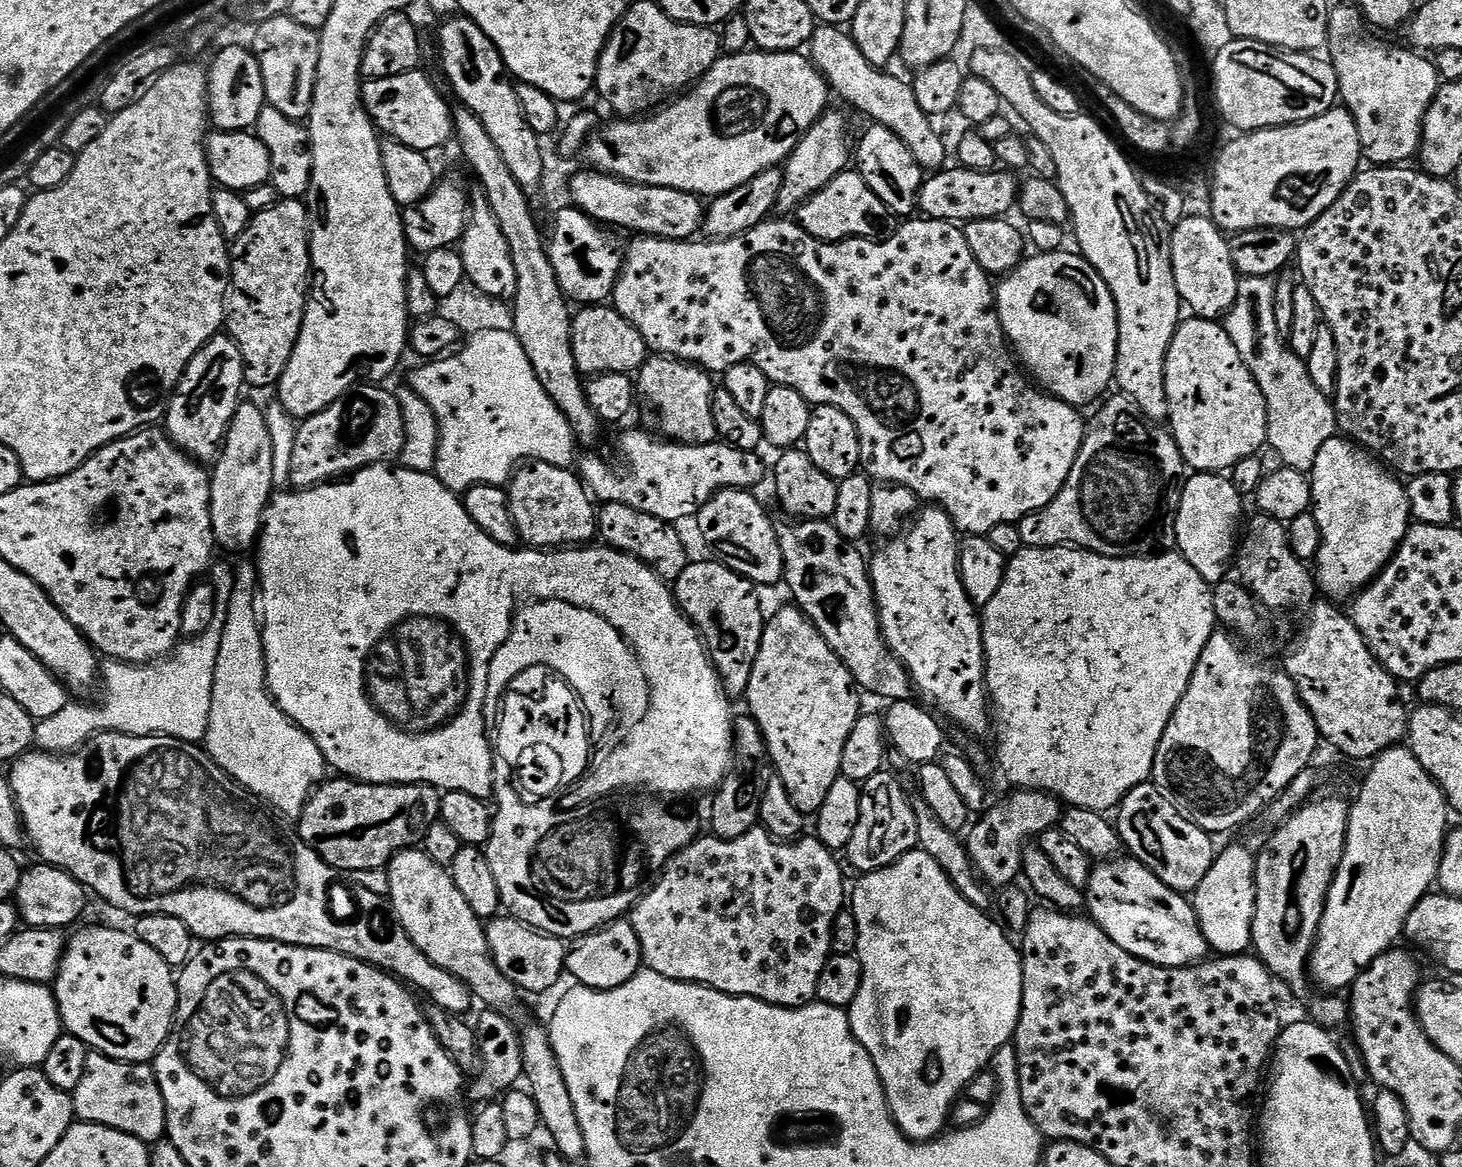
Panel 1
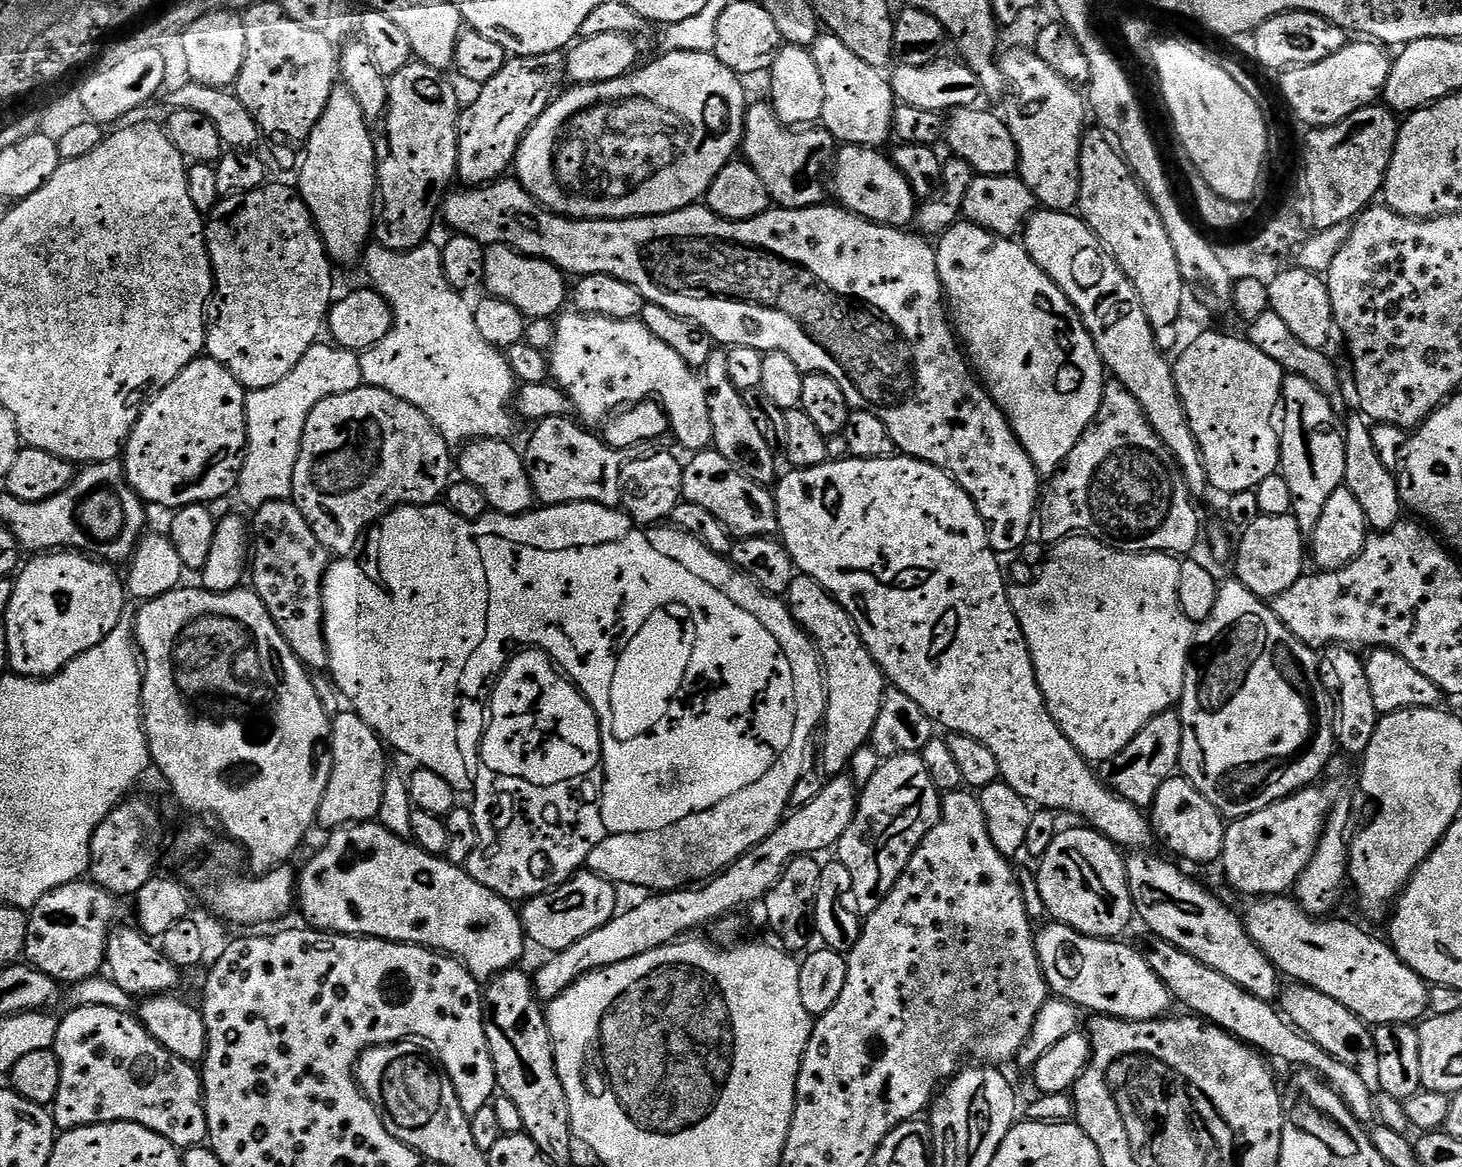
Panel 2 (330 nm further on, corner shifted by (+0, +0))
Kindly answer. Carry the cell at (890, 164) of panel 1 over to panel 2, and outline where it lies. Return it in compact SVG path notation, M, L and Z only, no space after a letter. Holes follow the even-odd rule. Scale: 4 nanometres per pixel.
M831 34L817 36L810 51L818 66L818 74L822 74L826 93L819 123L841 145L883 149L883 144L893 139L892 115L898 107L889 77L881 69L870 66L870 62L862 62L842 38Z

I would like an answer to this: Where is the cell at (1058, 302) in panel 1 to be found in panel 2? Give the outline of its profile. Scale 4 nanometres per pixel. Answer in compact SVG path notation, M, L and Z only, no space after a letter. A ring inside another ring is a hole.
M957 222L935 245L940 284L944 287L954 331L981 384L1004 411L1018 442L1030 454L1041 477L1055 476L1065 458L1098 414L1106 369L1092 336L1066 294L1030 258L1023 243L995 236L977 224Z

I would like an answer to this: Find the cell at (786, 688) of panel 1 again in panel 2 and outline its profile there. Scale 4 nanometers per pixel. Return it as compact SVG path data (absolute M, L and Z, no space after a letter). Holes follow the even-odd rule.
M797 575L795 582L786 594L786 603L791 619L796 619L805 628L807 635L820 653L820 662L824 665L824 678L828 690L828 707L824 710L822 733L824 732L824 768L829 777L839 776L849 771L854 754L871 741L874 722L878 722L878 710L886 687L884 672L874 662L870 650L862 642L850 614L832 597L832 594L809 576Z

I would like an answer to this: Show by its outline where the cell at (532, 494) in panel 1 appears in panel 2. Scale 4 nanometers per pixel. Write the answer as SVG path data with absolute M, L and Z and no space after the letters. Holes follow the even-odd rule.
M473 440L471 444L463 445L461 454L458 456L458 472L463 479L468 480L482 494L486 494L486 502L493 513L502 516L524 516L533 511L537 503L536 492L532 489L530 478L526 474L524 458L519 447L515 448L508 440Z

